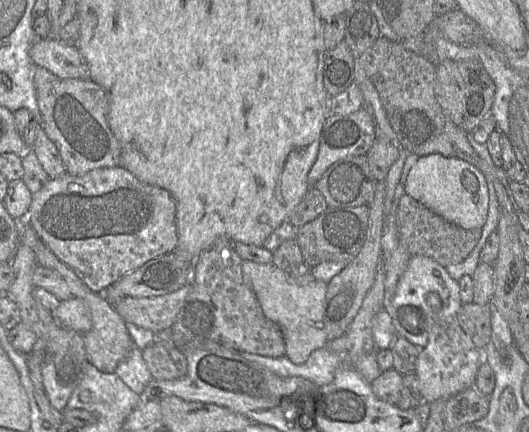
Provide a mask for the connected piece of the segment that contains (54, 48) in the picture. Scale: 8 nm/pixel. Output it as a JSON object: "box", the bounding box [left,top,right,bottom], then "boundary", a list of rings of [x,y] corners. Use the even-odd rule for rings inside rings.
{"box":[29,37,90,79],"boundary":[[[55,37],[36,38],[29,50],[35,65],[41,66],[63,79],[90,79],[89,69],[76,46],[69,46]]]}

